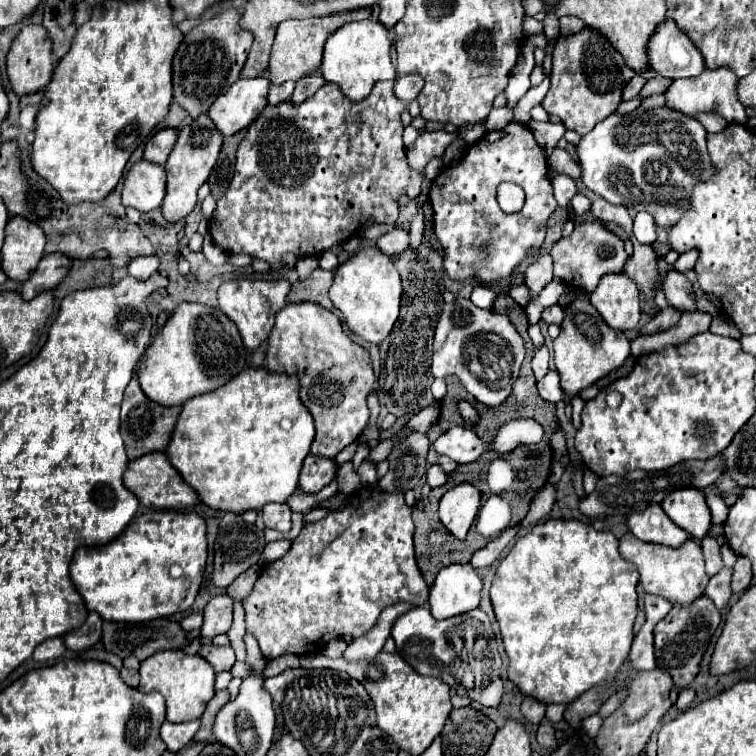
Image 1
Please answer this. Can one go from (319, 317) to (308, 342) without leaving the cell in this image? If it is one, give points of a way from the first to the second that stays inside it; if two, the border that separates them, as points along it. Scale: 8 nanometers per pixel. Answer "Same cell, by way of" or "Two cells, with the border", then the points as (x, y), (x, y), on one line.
Same cell, by way of (309, 330)

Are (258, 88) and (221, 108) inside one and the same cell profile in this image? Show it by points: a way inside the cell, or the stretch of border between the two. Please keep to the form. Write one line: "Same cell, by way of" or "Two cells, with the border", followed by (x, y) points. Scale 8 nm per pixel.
Same cell, by way of (228, 104)

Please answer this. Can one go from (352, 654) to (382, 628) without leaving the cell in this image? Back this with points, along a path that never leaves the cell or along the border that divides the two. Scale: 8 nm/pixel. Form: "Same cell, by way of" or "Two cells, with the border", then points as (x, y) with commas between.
Same cell, by way of (367, 647)

